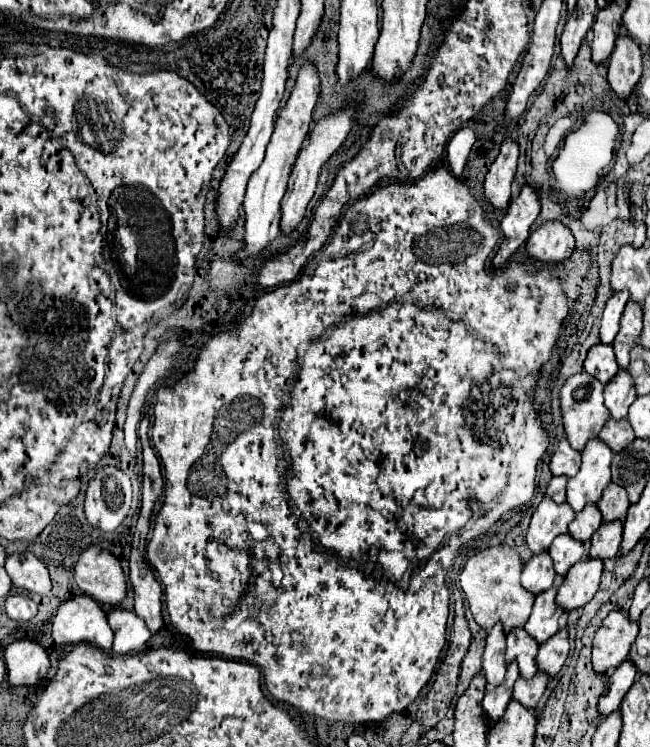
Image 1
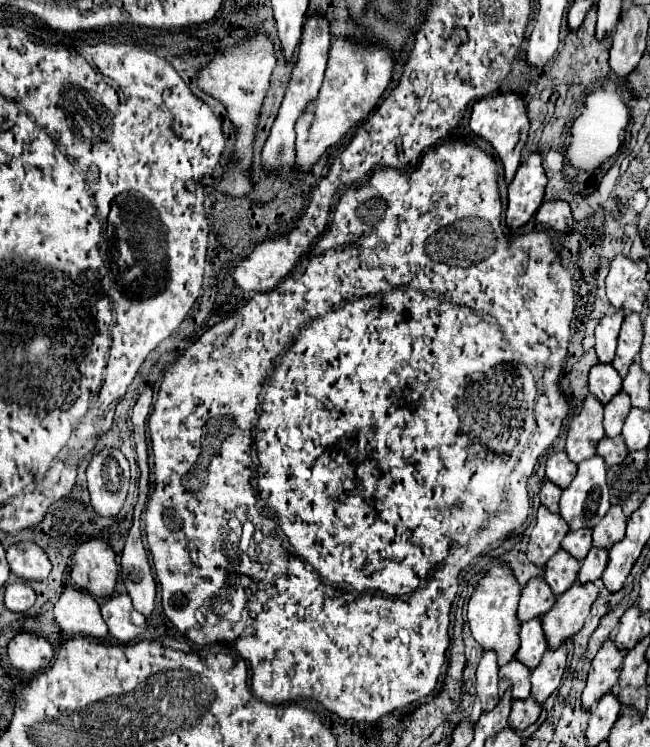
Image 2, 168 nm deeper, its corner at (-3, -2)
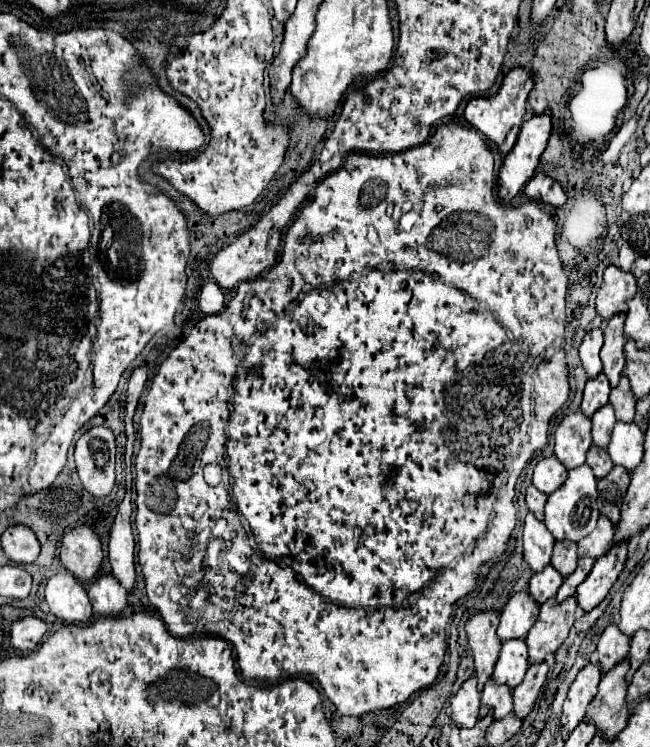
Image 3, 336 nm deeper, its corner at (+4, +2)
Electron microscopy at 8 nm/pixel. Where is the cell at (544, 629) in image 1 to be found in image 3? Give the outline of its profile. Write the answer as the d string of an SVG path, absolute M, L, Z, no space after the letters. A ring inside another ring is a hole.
M525 639L503 641L503 649L493 671L493 679L497 683L509 683L509 687L517 687L523 681L527 669L529 669L529 655Z

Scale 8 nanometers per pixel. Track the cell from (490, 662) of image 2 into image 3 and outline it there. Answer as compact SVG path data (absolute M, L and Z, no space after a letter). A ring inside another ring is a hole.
M471 675L461 689L451 699L453 707L453 721L459 727L473 727L479 719L479 707L481 707L481 691L477 689L477 675Z

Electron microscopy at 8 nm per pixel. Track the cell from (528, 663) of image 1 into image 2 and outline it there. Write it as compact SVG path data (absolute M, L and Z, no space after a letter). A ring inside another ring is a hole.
M512 659L504 667L500 667L498 675L500 675L500 681L508 683L508 687L512 691L512 699L530 697L530 671L520 661Z

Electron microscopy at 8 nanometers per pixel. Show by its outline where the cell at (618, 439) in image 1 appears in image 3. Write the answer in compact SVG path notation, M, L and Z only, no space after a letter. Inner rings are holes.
M591 445L591 449L587 451L587 465L593 469L595 477L605 477L613 469L613 461L607 449L601 449L595 445Z

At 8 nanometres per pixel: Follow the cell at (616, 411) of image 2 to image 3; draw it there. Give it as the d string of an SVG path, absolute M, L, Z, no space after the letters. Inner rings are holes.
M607 403L605 407L597 409L597 411L593 413L591 421L593 421L593 443L595 443L597 447L607 447L609 437L611 437L611 431L613 431L615 421L617 421L613 407Z

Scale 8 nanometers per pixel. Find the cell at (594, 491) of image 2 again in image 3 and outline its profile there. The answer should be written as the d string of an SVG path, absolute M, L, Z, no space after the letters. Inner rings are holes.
M579 465L579 467L571 469L567 481L555 493L549 495L547 505L545 505L545 525L557 541L561 541L561 539L579 541L581 537L585 537L593 531L597 519L599 519L597 479L587 465Z

